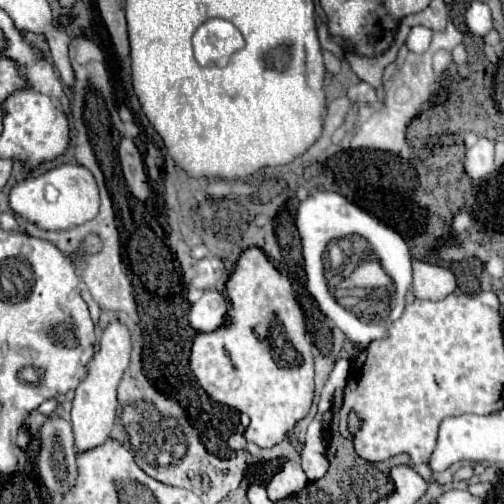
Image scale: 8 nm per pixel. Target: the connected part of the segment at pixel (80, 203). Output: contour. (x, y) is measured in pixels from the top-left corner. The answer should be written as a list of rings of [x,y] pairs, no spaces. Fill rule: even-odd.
[[[63,163],[59,167],[51,167],[49,171],[27,177],[21,183],[17,183],[9,193],[9,207],[13,213],[39,229],[45,231],[67,231],[77,225],[83,225],[85,221],[93,219],[99,211],[99,193],[95,179],[83,165],[77,163]],[[65,165],[69,165],[65,169]]]

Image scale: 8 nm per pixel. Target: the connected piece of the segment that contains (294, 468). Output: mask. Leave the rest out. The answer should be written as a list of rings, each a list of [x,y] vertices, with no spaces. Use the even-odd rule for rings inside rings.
[[[285,459],[279,473],[275,473],[269,479],[267,493],[271,501],[279,501],[283,497],[289,497],[291,493],[297,493],[299,489],[303,489],[303,485],[307,485],[307,475],[301,469],[301,463],[293,459]]]

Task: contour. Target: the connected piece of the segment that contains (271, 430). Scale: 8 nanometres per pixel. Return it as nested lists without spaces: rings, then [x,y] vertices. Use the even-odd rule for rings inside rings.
[[[251,247],[241,253],[223,293],[229,301],[225,323],[213,333],[199,333],[195,337],[189,363],[199,385],[213,401],[225,403],[251,417],[243,437],[259,447],[273,447],[283,441],[293,431],[295,423],[311,409],[315,390],[314,357],[319,350],[305,329],[305,317],[293,295],[289,276],[271,265],[259,247]]]

